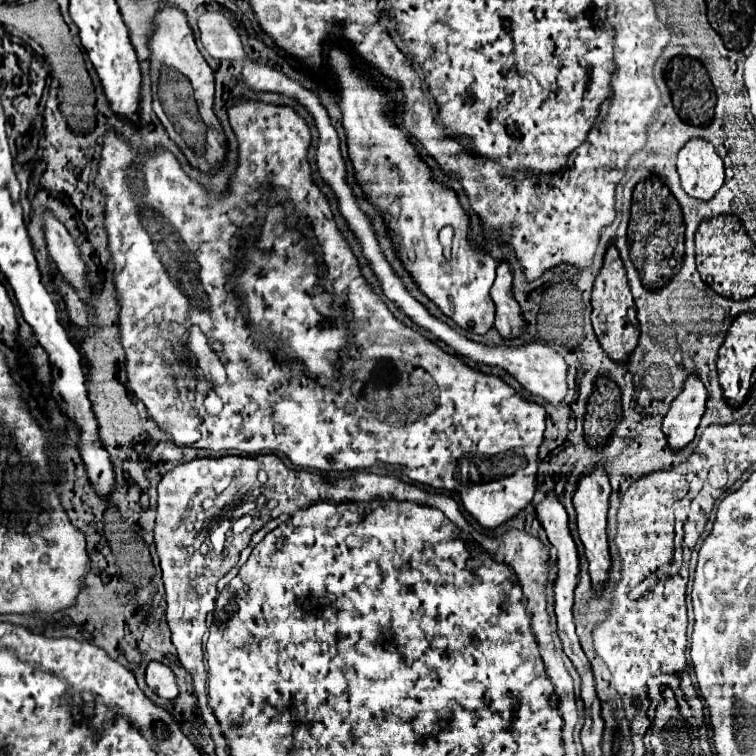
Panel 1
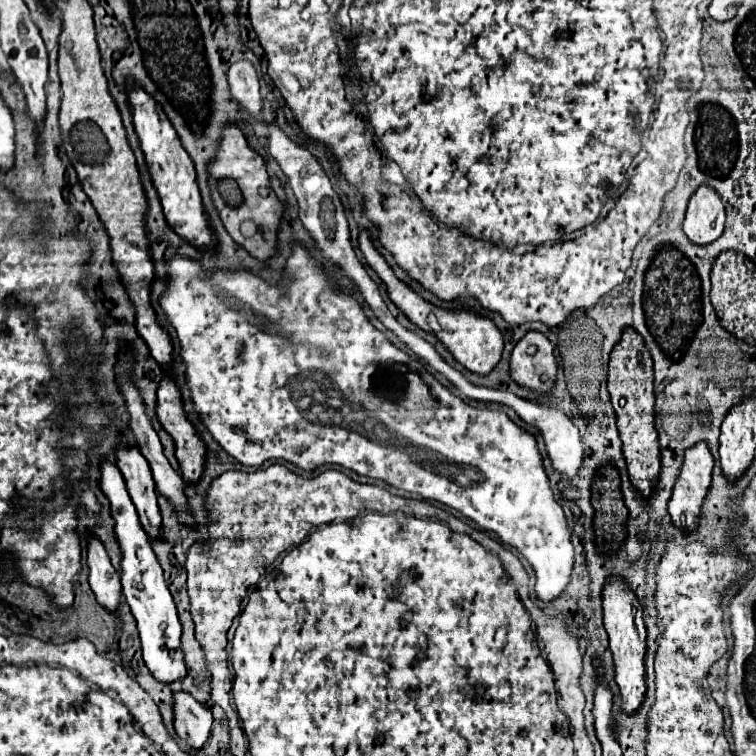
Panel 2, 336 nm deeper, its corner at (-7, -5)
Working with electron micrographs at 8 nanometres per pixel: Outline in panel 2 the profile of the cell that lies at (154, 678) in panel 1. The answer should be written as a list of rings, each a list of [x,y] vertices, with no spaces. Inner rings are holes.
[[[174,693],[174,729],[178,737],[182,737],[192,749],[202,749],[210,737],[212,729],[212,713],[208,707],[202,707],[188,693]]]

